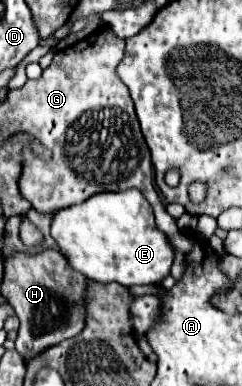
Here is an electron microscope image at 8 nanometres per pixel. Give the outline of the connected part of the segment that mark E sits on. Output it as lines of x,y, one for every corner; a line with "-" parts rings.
137,188
101,192
77,206
55,212
51,236
69,264
95,282
119,282
123,286
161,284
169,274
175,250
155,226
153,210

